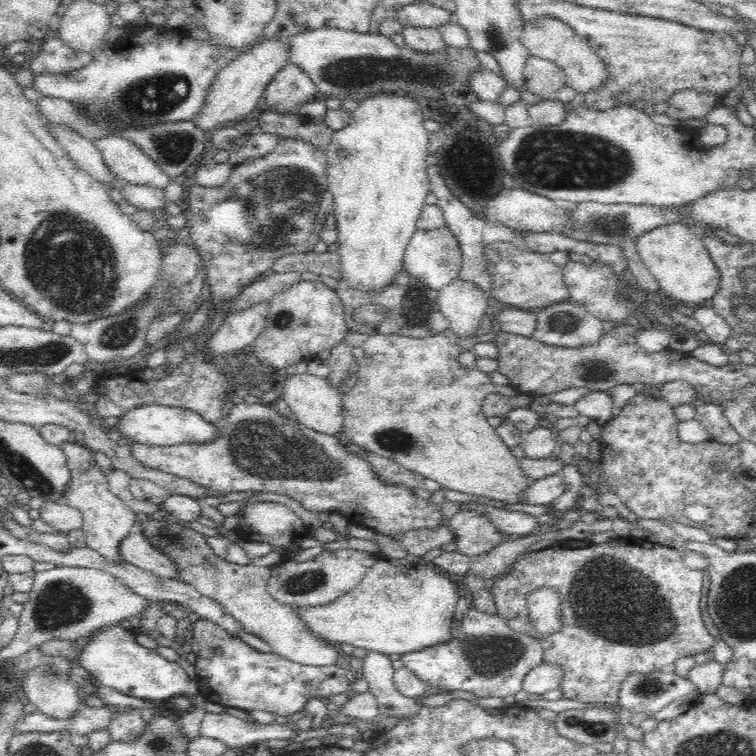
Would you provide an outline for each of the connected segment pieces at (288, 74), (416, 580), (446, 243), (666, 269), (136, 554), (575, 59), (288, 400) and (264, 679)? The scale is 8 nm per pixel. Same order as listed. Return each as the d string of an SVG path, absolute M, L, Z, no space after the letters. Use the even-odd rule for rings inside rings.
M288 63L265 86L260 106L280 114L294 113L316 92L308 74Z
M378 556L360 584L348 594L316 608L297 608L298 617L315 636L332 645L350 644L356 648L382 654L406 654L423 648L448 642L452 638L456 606L461 601L453 578L440 575L430 563L404 559L389 559Z
M442 226L442 228L436 230L417 230L412 235L405 250L403 268L414 279L438 292L459 276L461 260L460 247L456 237L452 234L451 230L448 230L448 227Z
M683 222L657 226L638 236L637 252L651 275L660 284L660 292L687 306L707 304L718 290L719 274L701 236Z
M134 531L125 536L119 544L119 553L124 563L142 568L163 579L181 581L176 565L141 533Z
M544 16L532 22L525 22L521 41L530 56L556 63L567 78L567 86L574 88L577 93L585 94L590 90L596 90L606 82L606 65L602 59L590 48L585 39L561 20Z
M308 373L285 375L277 390L279 398L288 405L285 412L306 428L330 436L336 436L343 428L342 394L329 384L326 378L317 378Z
M208 619L193 624L193 639L199 644L195 662L198 697L224 707L264 710L274 716L290 716L304 710L311 698L323 700L351 692L350 670L346 665L304 666L276 653L261 653ZM214 650L221 652L219 655Z

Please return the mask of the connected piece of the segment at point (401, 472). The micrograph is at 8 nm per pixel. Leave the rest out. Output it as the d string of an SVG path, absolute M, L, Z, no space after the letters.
M368 450L360 451L360 454L370 464L370 467L373 468L374 473L385 483L398 483L399 485L410 487L412 490L419 487L422 488L424 477L420 474L411 472L399 466L396 462L378 454L368 452Z

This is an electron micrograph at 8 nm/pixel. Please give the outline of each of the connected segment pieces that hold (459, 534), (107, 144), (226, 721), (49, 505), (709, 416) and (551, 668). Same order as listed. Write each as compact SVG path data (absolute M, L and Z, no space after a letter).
M460 507L449 525L454 529L455 550L470 558L484 554L502 542L498 529L480 511Z
M104 136L94 142L111 174L133 185L164 190L173 180L134 142L122 136Z
M207 712L203 718L201 727L198 730L198 734L200 736L211 739L218 739L226 743L228 749L242 748L243 750L248 745L264 743L265 740L292 740L292 738L297 736L299 732L300 731L298 728L289 724L279 724L276 722L276 720L268 724L248 722L224 712Z
M46 499L39 508L41 519L54 527L58 532L66 535L73 530L81 528L83 523L82 513L64 502L54 502Z
M704 401L694 415L706 430L709 440L722 444L737 444L740 442L740 435L732 428L728 419L723 413L723 408L717 402Z
M542 662L525 674L522 690L528 694L546 694L561 688L563 670L556 664Z

